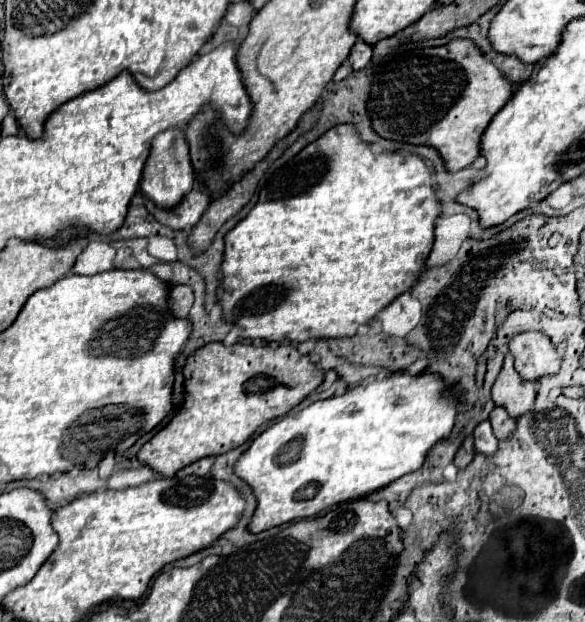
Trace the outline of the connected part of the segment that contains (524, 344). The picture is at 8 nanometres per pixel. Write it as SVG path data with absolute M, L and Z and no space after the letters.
M528 331L514 337L510 341L510 353L520 377L532 383L542 377L556 375L562 365L562 355L556 351L552 341L538 331Z

